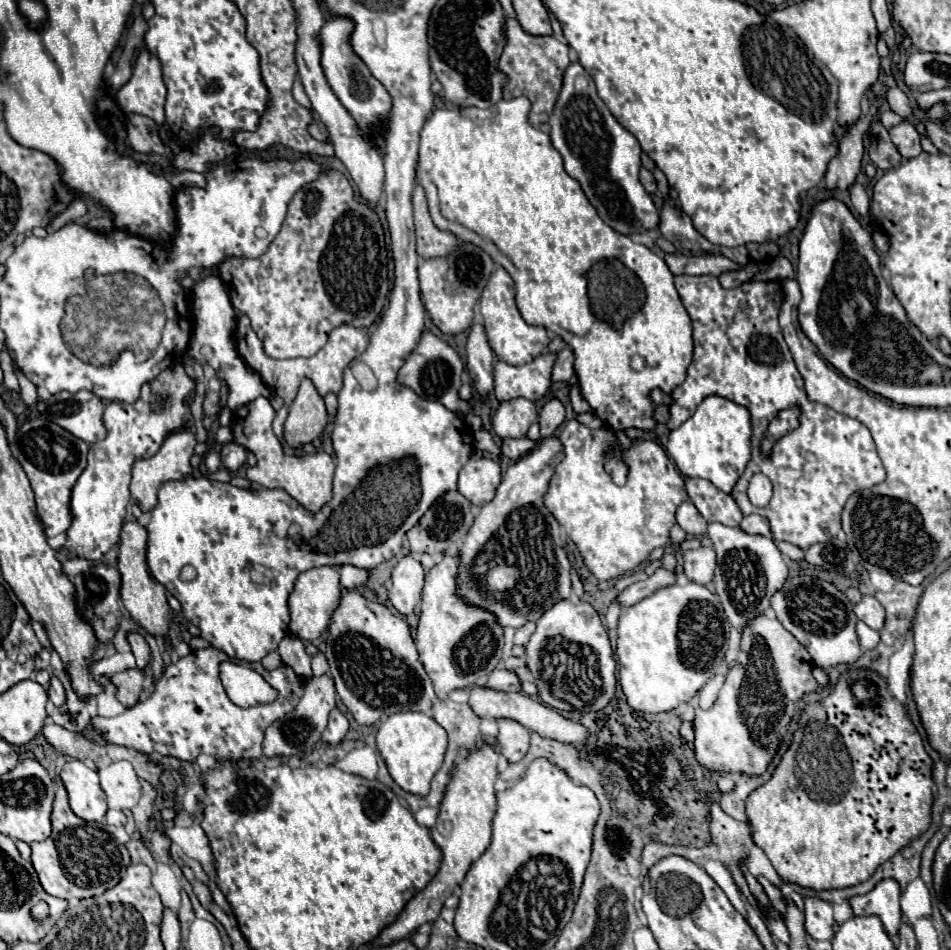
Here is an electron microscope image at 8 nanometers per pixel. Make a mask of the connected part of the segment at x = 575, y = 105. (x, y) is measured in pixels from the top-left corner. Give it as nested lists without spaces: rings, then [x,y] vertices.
[[[570,63],[570,67],[564,73],[564,85],[562,91],[558,95],[558,105],[554,107],[554,113],[550,117],[550,139],[552,145],[556,141],[556,149],[560,151],[560,155],[564,157],[564,167],[566,173],[572,175],[584,189],[588,201],[594,205],[594,209],[598,211],[598,215],[602,217],[604,223],[608,223],[612,229],[624,233],[624,235],[632,235],[632,233],[640,233],[642,229],[656,229],[658,225],[658,209],[654,207],[650,195],[644,191],[642,183],[638,181],[638,171],[640,171],[640,143],[636,141],[636,137],[626,131],[610,113],[610,109],[604,105],[604,101],[598,97],[594,83],[588,85],[586,93],[576,93],[574,91],[574,77],[584,73],[580,63]]]

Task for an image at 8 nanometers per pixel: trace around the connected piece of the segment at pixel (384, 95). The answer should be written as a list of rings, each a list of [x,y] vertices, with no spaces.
[[[328,15],[324,19],[324,25],[318,33],[320,51],[322,51],[320,65],[322,65],[322,71],[324,71],[324,77],[330,85],[330,89],[340,99],[340,103],[348,109],[348,113],[354,117],[358,127],[366,133],[378,133],[380,123],[388,121],[392,99],[390,99],[388,91],[384,91],[384,85],[368,71],[366,63],[352,51],[352,45],[350,45],[352,31],[354,31],[354,21],[348,17],[342,17],[342,15],[330,17]]]

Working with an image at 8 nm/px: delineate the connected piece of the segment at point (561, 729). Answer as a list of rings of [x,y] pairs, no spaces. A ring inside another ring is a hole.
[[[476,685],[470,693],[468,703],[474,709],[474,713],[482,717],[480,729],[483,734],[496,735],[498,731],[497,720],[500,717],[508,717],[508,719],[514,719],[514,721],[522,723],[524,727],[536,731],[538,735],[544,735],[548,739],[556,739],[556,741],[572,745],[572,747],[586,747],[586,743],[588,743],[590,731],[582,723],[576,723],[568,717],[562,717],[556,709],[542,705],[538,699],[528,697],[524,693],[502,693],[502,691],[492,691],[492,689],[484,689],[484,687]]]

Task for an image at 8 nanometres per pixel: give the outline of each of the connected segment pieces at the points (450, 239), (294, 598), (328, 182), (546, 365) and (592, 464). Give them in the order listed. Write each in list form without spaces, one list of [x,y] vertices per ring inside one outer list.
[[[416,183],[412,191],[412,205],[414,205],[414,225],[416,225],[416,249],[418,255],[424,259],[428,257],[444,257],[452,253],[456,247],[458,239],[450,231],[442,231],[434,225],[430,213],[428,213],[428,203],[424,195],[424,187]]]
[[[314,567],[304,571],[294,587],[294,593],[290,595],[290,631],[298,635],[302,641],[314,641],[318,639],[330,625],[332,611],[336,611],[342,595],[340,585],[340,573],[334,567]]]
[[[328,169],[312,183],[296,191],[288,205],[288,215],[268,251],[256,259],[230,257],[220,265],[220,279],[232,305],[248,315],[252,329],[264,345],[264,353],[274,359],[312,357],[326,341],[328,333],[340,325],[370,327],[382,313],[390,293],[388,253],[384,229],[374,207],[356,197],[348,177],[338,169]]]
[[[542,353],[526,365],[508,365],[496,361],[494,369],[494,395],[498,401],[524,397],[530,401],[542,399],[552,385],[552,363],[556,353]]]
[[[576,419],[568,421],[560,429],[560,441],[564,443],[564,461],[556,467],[548,493],[544,497],[544,505],[548,511],[556,517],[556,521],[566,529],[568,537],[576,543],[580,555],[584,557],[586,567],[602,581],[620,577],[628,571],[634,571],[640,563],[644,563],[650,557],[650,551],[656,547],[664,547],[670,539],[670,527],[676,523],[674,513],[680,503],[688,501],[688,493],[684,491],[684,477],[672,463],[672,459],[666,455],[666,451],[652,439],[636,439],[632,447],[622,451],[622,459],[628,465],[626,483],[618,487],[612,477],[604,471],[604,459],[614,449],[616,435],[608,427],[600,429],[588,429]]]

